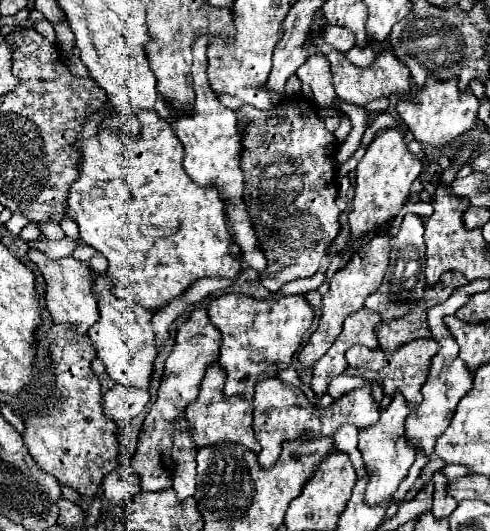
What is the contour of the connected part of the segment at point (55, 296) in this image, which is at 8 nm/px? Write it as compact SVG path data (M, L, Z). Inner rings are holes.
M29 250L29 260L37 264L39 272L45 278L45 308L51 314L53 324L73 324L75 332L79 336L85 336L87 330L99 320L99 310L97 310L97 300L91 292L93 284L89 278L89 266L85 262L75 260L73 256L61 258L61 260L49 260L37 250Z

